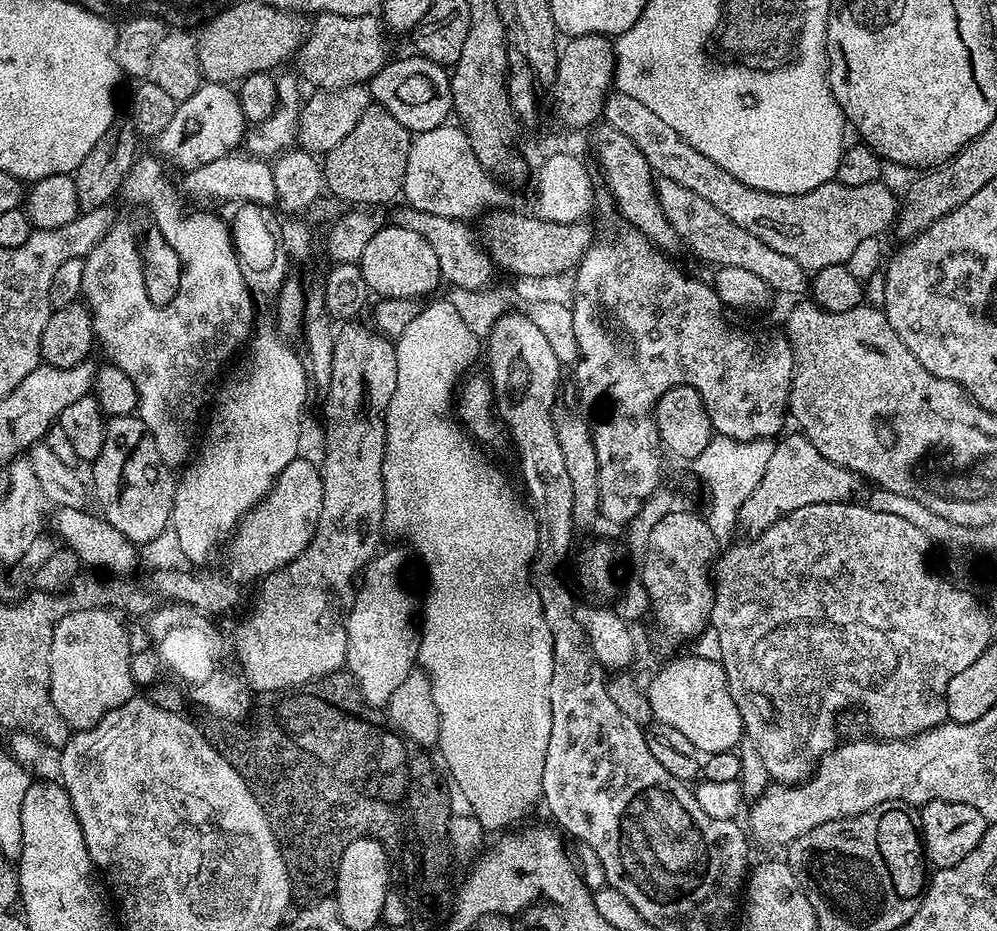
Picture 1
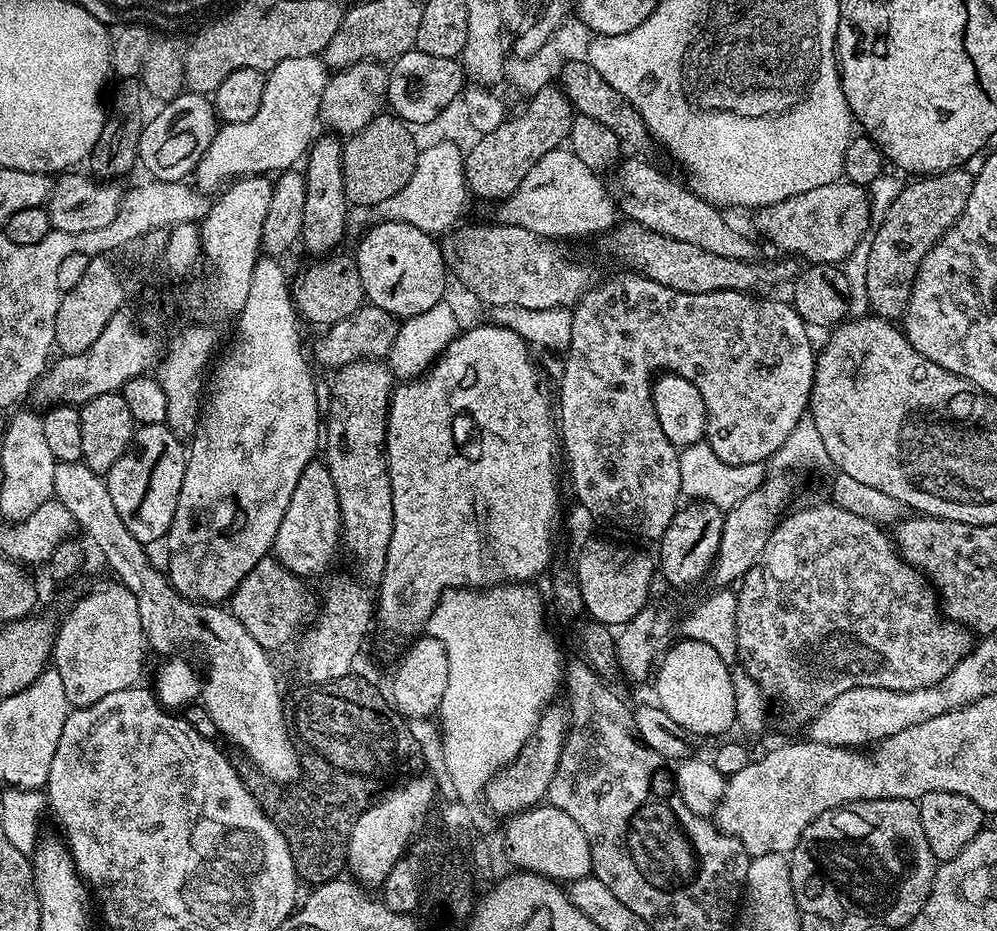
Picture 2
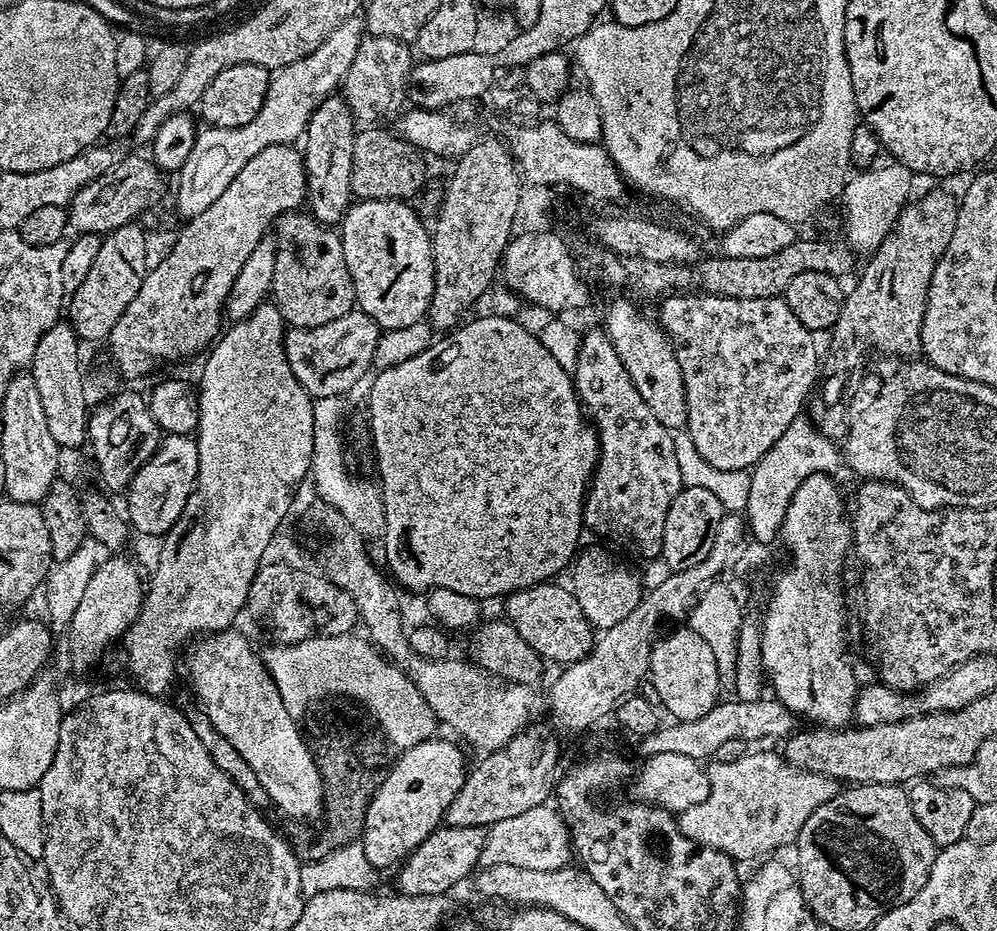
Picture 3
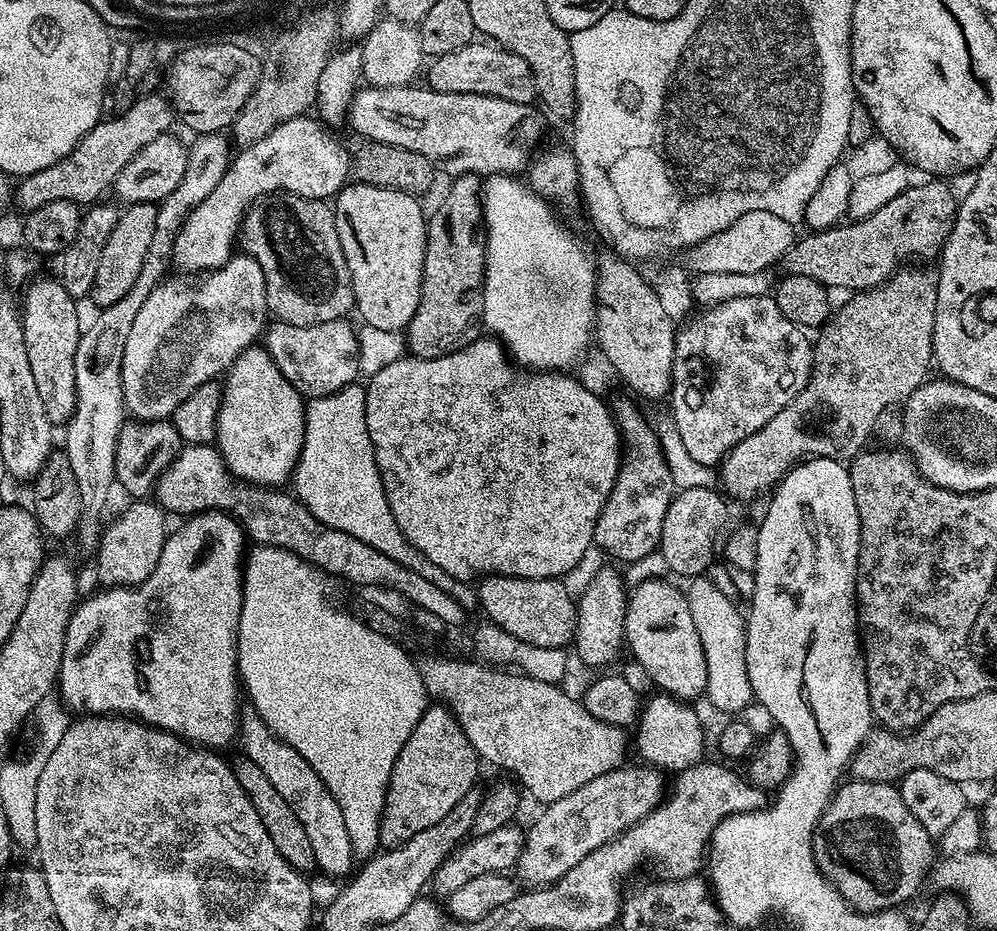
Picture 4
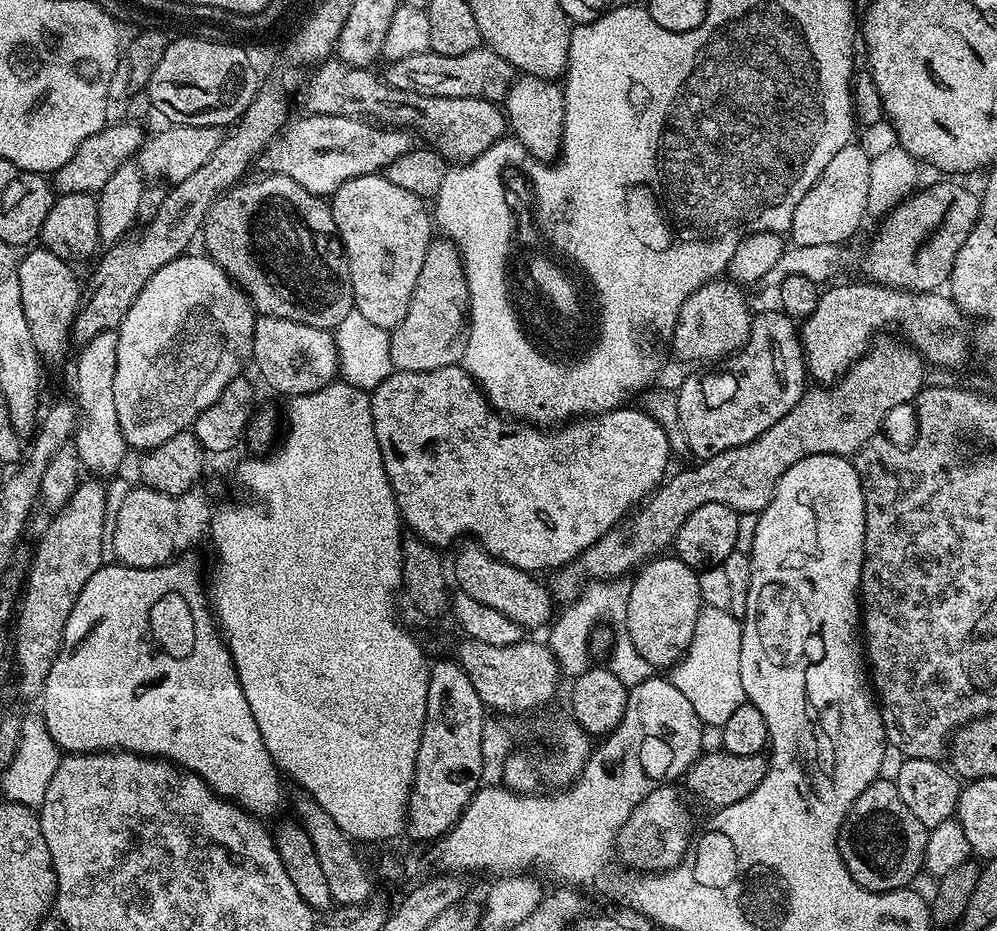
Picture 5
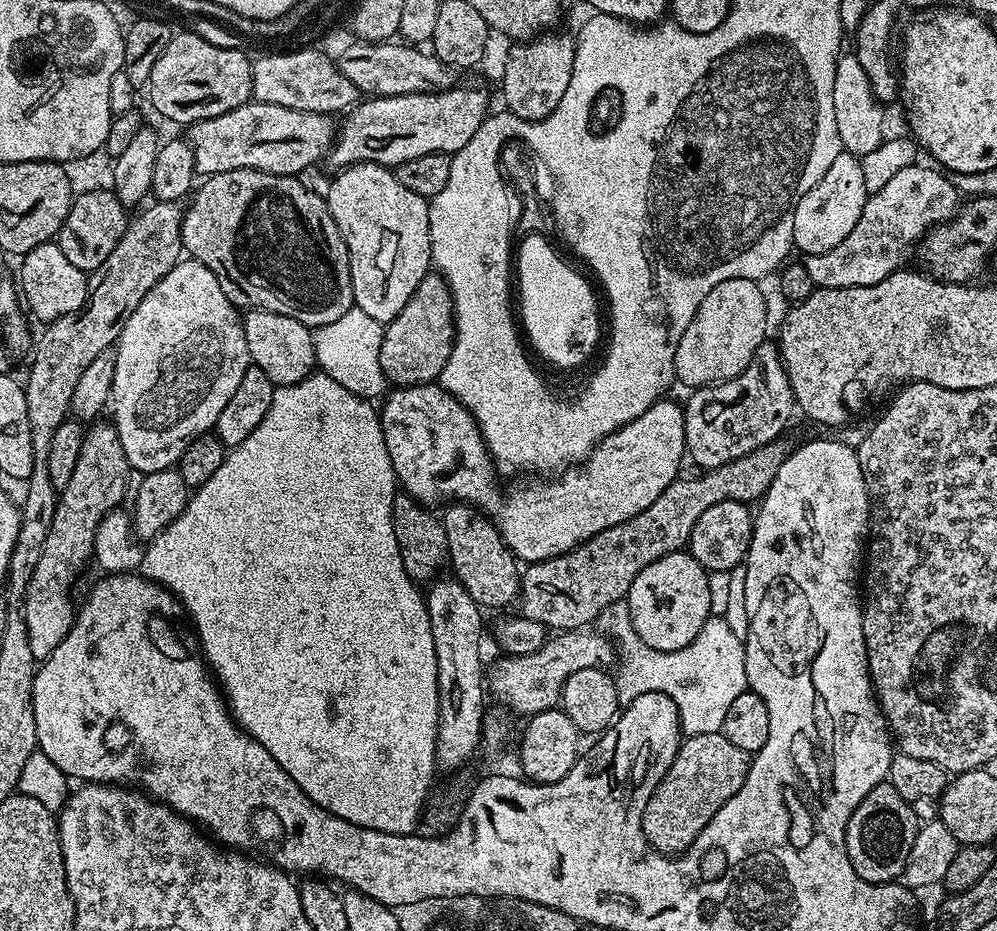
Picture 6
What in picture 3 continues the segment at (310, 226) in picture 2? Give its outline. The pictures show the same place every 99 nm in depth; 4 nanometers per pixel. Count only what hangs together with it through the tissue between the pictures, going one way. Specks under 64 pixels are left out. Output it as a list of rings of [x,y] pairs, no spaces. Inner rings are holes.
[[[336,94],[328,96],[315,108],[315,112],[311,115],[310,122],[307,124],[302,142],[304,172],[307,174],[308,190],[305,203],[309,215],[315,217],[322,224],[337,225],[352,203],[353,194],[350,174],[353,173],[354,138],[358,131],[357,128],[355,116],[349,110],[348,104],[345,103],[343,97]]]

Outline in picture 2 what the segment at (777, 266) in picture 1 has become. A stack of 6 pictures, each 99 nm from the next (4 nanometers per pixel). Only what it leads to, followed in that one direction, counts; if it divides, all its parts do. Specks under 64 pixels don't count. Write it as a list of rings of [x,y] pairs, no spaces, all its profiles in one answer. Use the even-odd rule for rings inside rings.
[[[626,160],[615,169],[614,196],[618,201],[619,211],[627,219],[637,220],[642,226],[658,234],[678,238],[678,242],[702,246],[702,250],[710,250],[721,258],[757,259],[755,242],[750,237],[743,236],[738,229],[731,228],[724,221],[724,216],[720,213],[723,211],[717,205],[703,200],[687,183],[679,184],[674,177],[659,172],[654,165],[647,164],[644,160]]]

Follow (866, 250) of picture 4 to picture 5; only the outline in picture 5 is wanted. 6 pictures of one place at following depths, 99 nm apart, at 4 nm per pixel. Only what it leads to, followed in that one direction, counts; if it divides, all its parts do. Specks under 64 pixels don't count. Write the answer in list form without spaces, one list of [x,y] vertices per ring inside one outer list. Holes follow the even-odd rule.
[[[955,179],[941,180],[944,180],[941,184],[932,184],[929,188],[921,187],[915,194],[909,195],[883,221],[885,224],[877,230],[876,237],[873,238],[872,245],[864,256],[864,272],[868,275],[865,277],[871,283],[885,284],[888,288],[900,288],[904,292],[935,292],[947,285],[954,266],[954,258],[958,258],[962,242],[966,242],[970,230],[976,225],[980,213],[980,196],[960,184],[955,184],[952,181]]]

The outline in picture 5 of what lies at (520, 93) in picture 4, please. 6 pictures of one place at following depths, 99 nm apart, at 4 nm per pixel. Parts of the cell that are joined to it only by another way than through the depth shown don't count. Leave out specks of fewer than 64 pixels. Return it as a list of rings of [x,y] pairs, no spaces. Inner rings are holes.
[[[481,46],[466,54],[438,54],[434,51],[415,52],[410,58],[391,61],[382,72],[384,83],[398,90],[406,90],[434,98],[478,98],[493,102],[503,101],[514,79],[512,63],[491,48]]]

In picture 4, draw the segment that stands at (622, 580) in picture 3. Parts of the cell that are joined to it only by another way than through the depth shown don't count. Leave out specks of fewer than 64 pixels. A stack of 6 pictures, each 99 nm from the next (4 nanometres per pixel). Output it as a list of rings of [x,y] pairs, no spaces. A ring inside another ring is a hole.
[[[610,568],[598,571],[577,599],[577,615],[573,647],[581,662],[598,668],[614,661],[625,645],[625,614],[628,612],[628,590],[621,578]]]

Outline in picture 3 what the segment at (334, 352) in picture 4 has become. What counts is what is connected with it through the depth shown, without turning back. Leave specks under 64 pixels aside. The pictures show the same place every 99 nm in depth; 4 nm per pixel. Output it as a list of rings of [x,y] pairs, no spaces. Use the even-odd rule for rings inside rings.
[[[359,310],[342,314],[342,318],[326,322],[326,326],[289,327],[284,334],[286,362],[290,370],[294,370],[294,378],[298,378],[309,396],[344,396],[364,375],[369,375],[368,367],[373,367],[381,335],[382,330],[374,322],[374,318]]]

